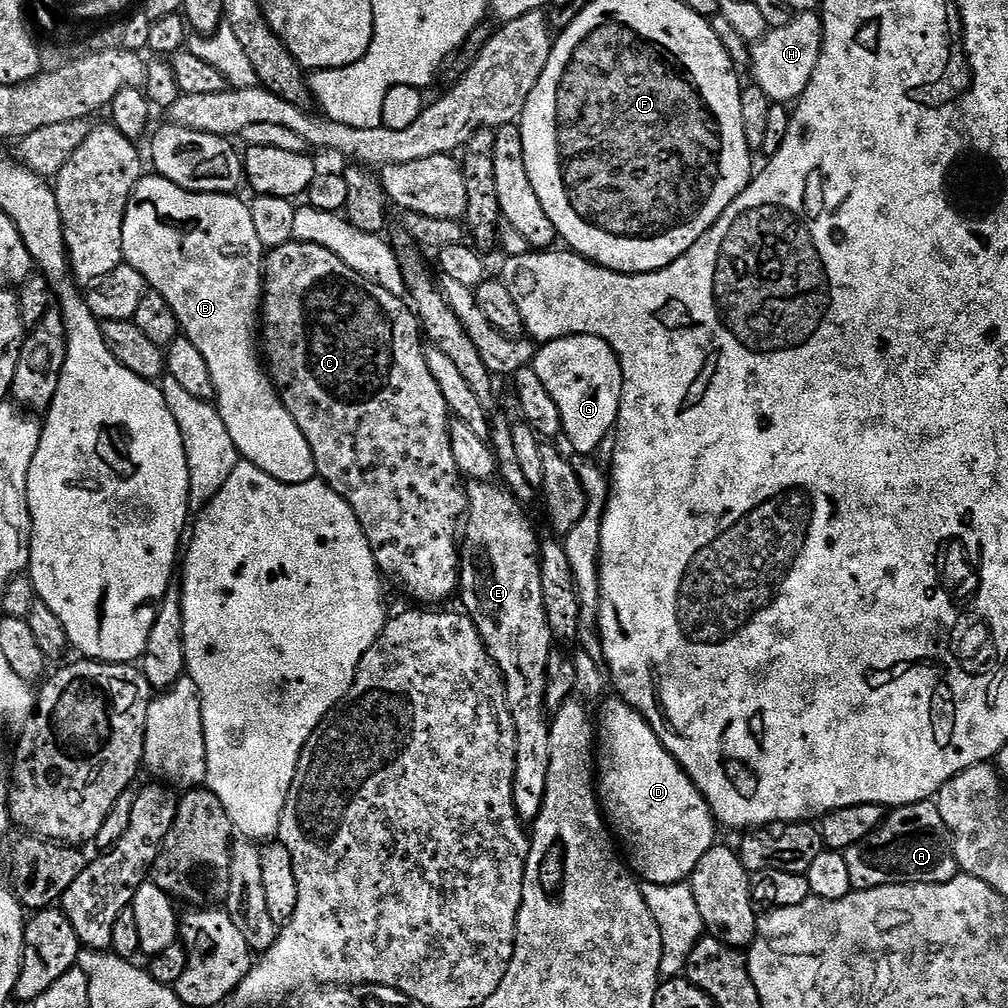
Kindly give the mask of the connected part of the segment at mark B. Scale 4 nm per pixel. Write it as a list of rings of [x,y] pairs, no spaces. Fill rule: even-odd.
[[[141,175],[122,208],[122,260],[127,267],[142,274],[145,285],[151,291],[162,294],[162,298],[170,302],[180,323],[181,333],[187,340],[194,342],[202,358],[206,358],[216,387],[215,403],[239,455],[247,463],[258,466],[258,470],[284,484],[310,482],[317,479],[316,463],[310,446],[302,430],[298,430],[294,418],[284,408],[279,395],[270,390],[258,355],[258,317],[262,312],[262,265],[266,259],[266,249],[262,242],[258,242],[258,230],[251,207],[247,203],[243,204],[238,197],[222,192],[188,192],[165,176]]]

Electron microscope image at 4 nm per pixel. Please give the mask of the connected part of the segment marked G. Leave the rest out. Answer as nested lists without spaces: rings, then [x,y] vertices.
[[[567,336],[561,340],[549,340],[547,342],[541,343],[539,347],[535,349],[535,360],[532,361],[531,367],[537,372],[538,378],[542,380],[543,386],[549,391],[550,398],[557,403],[558,410],[561,411],[561,422],[563,424],[562,432],[566,437],[568,435],[568,440],[572,443],[573,453],[579,454],[581,456],[592,456],[595,453],[595,448],[603,442],[604,439],[609,439],[610,433],[615,429],[616,419],[618,418],[618,410],[620,409],[620,395],[622,394],[622,386],[624,385],[624,379],[620,373],[620,359],[616,357],[616,352],[609,344],[605,342],[602,338],[597,336]]]

